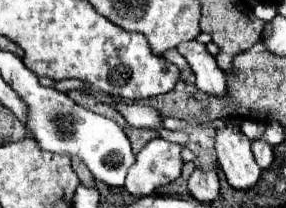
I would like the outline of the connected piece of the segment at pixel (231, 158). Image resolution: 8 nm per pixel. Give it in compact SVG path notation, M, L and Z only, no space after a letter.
M230 120L226 122L228 128L220 130L216 138L216 156L228 184L236 190L248 190L256 186L262 170L252 156L250 142L240 134L240 128Z

